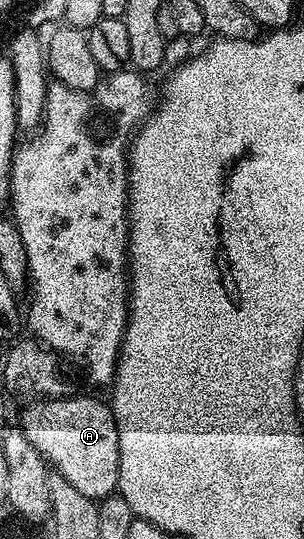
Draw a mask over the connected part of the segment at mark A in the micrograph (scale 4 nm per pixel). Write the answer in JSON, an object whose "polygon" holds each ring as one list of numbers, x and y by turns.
{"polygon":[[75,396,72,400,39,400,23,412,21,427,25,438,42,454,44,460,58,475,65,478,85,498,96,502,112,495,119,486,119,435,110,403,94,400,91,396]]}

